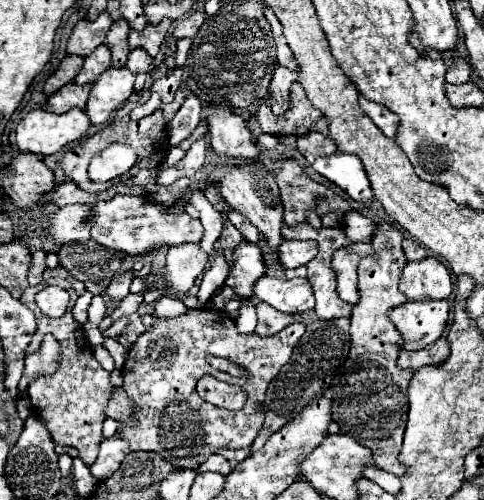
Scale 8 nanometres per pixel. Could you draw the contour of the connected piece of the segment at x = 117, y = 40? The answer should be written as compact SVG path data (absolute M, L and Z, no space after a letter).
M124 18L116 20L106 36L106 46L112 50L112 66L114 68L124 68L128 54L130 54L130 46L128 46L128 22Z

